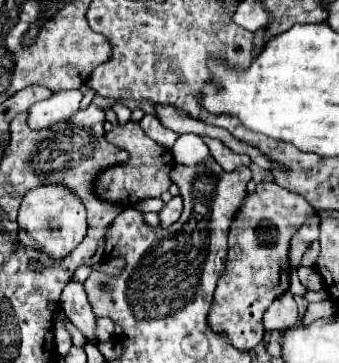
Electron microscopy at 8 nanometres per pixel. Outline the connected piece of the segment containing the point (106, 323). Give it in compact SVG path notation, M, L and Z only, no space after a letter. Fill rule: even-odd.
M98 318L98 338L102 342L108 342L114 338L114 324L108 318Z

